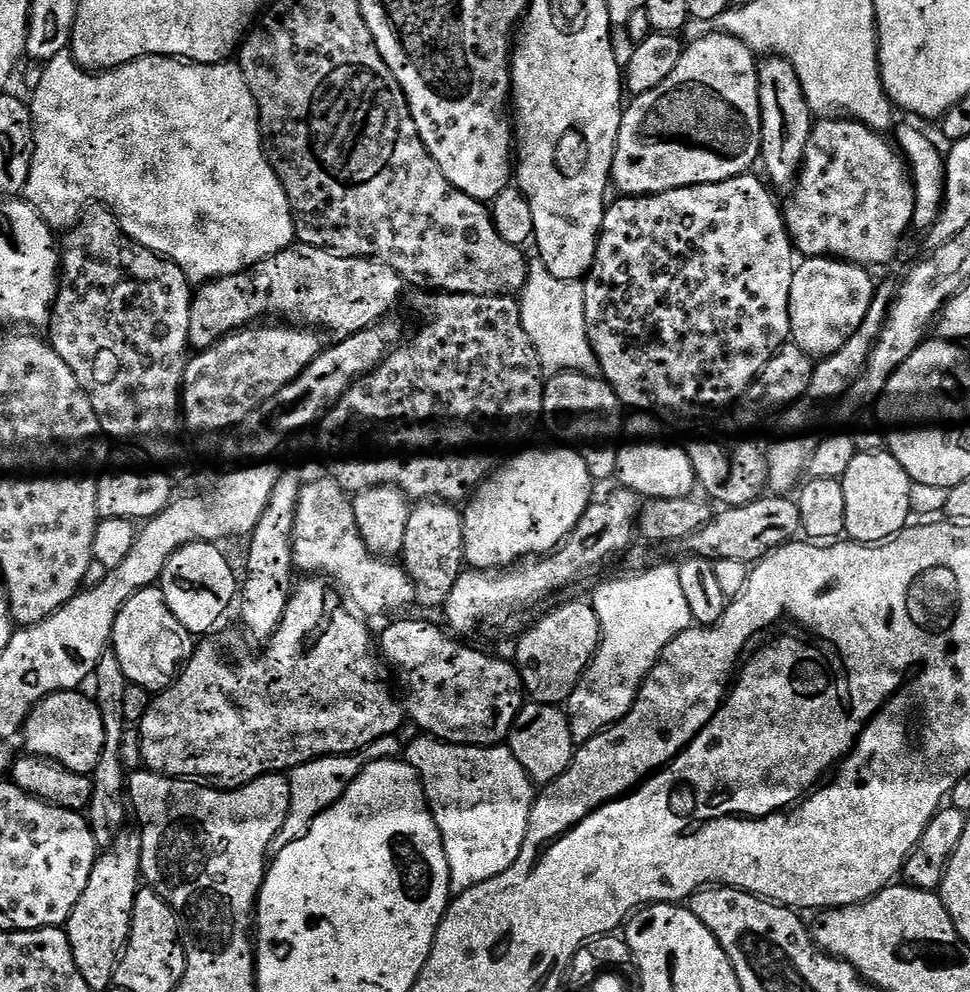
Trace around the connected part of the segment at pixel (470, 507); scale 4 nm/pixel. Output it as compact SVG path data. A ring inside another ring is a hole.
M560 446L564 448L528 448L517 451L515 455L504 461L479 488L473 491L470 499L463 505L462 515L464 518L464 559L467 567L472 570L479 570L489 574L497 570L508 570L537 554L551 554L564 543L564 539L572 533L578 526L578 522L588 509L589 504L593 503L592 487L594 481L592 475L588 472L586 462L580 457L579 452L571 446Z

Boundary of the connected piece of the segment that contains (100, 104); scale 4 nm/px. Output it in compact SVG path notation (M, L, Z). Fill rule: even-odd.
M71 51L62 54L54 54L54 58L50 58L43 65L44 68L40 72L40 81L36 84L36 89L30 95L30 107L32 110L32 133L34 134L34 150L32 151L32 166L30 168L30 178L26 182L22 193L23 199L33 204L42 214L43 218L54 230L71 230L80 223L80 217L84 215L90 202L103 206L116 216L120 228L134 242L138 242L142 246L146 246L150 250L154 250L157 254L164 257L165 260L173 260L176 265L184 271L188 283L193 286L199 286L215 280L217 276L229 276L230 274L238 274L242 270L246 270L250 266L254 266L258 262L262 262L266 258L270 258L274 254L278 254L282 250L286 250L296 240L296 222L292 211L292 204L288 201L286 190L282 186L282 182L278 178L278 174L272 169L272 165L268 162L268 157L264 150L264 135L260 132L260 111L256 105L254 94L250 94L250 86L246 82L246 78L242 74L239 63L225 62L223 64L193 64L185 62L179 58L171 56L143 56L141 60L135 60L129 64L123 64L117 68L110 68L102 72L93 72L87 68L80 67Z

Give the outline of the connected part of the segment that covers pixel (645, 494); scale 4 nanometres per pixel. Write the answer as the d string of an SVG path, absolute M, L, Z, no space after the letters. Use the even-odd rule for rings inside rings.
M632 440L629 444L621 443L619 445L616 457L618 458L616 476L620 480L619 483L641 498L648 500L686 500L695 493L692 491L697 491L698 485L692 463L687 451L681 445L679 448L676 444L663 444L660 440Z

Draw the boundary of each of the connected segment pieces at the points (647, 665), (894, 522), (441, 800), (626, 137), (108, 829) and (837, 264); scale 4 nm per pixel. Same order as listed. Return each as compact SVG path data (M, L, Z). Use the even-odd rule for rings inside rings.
M675 563L650 568L637 576L610 580L590 596L590 603L598 614L600 645L574 694L566 701L572 742L576 746L590 742L590 738L626 718L662 650L694 624Z
M857 452L854 462L840 480L846 494L844 530L849 541L857 544L882 544L909 527L912 510L912 479L902 470L891 452Z
M416 734L409 744L407 741L402 756L420 776L424 796L428 799L428 811L438 826L442 846L446 850L452 892L465 892L510 870L522 850L534 799L534 782L526 770L522 770L522 762L514 758L511 750L506 746L448 744L427 734Z
M714 30L709 36L691 41L678 58L678 66L674 66L670 78L666 78L666 82L662 82L662 86L654 86L654 90L635 97L631 102L632 105L627 105L624 108L624 117L620 123L620 133L612 163L611 183L624 196L655 196L657 192L669 192L675 188L689 188L695 184L726 182L735 176L745 175L751 169L748 167L760 160L762 118L760 117L760 99L758 98L758 60L741 40L727 36L725 32Z
M111 650L105 652L96 667L94 684L95 680L94 699L102 714L104 749L95 772L91 773L92 803L86 809L86 816L92 825L92 833L97 845L108 846L113 843L114 834L119 833L125 827L124 819L130 816L130 808L126 803L126 769L122 758L122 738L128 724L126 705L122 701L126 698L129 682L126 674L122 674L122 665L118 662L115 652Z
M814 256L797 263L794 282L790 286L790 340L813 358L823 358L842 350L842 346L862 326L866 310L870 310L872 296L877 285L872 284L872 276L867 267L849 264L847 260L837 260L827 256Z

